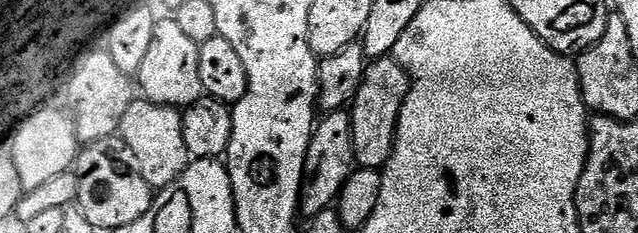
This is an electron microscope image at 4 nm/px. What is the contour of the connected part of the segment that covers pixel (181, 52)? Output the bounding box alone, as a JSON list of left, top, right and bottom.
[136,16,204,108]

